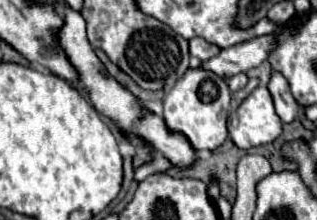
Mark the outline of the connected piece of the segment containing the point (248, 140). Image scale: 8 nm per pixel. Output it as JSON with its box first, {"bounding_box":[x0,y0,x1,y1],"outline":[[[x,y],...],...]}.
{"bounding_box":[227,86,283,150],"outline":[[[257,86],[241,102],[241,106],[231,112],[227,128],[233,142],[243,150],[261,144],[271,144],[283,132],[283,122],[273,108],[269,88]]]}

